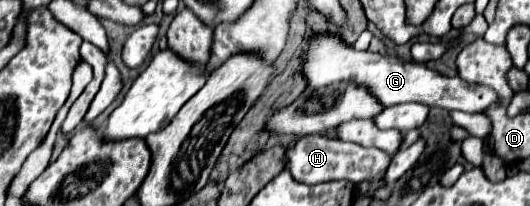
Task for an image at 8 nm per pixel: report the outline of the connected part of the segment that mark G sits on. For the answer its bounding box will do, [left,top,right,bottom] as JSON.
[302,33,496,113]

